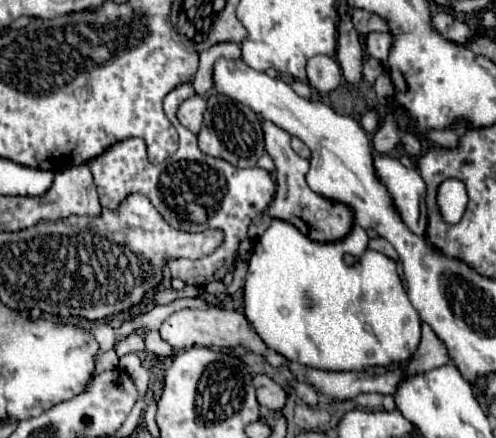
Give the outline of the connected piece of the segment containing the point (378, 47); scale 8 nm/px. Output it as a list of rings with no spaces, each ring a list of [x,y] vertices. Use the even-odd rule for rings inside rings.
[[[371,32],[365,36],[365,50],[369,56],[387,62],[389,52],[393,48],[393,36],[391,34],[381,34],[381,32]]]

